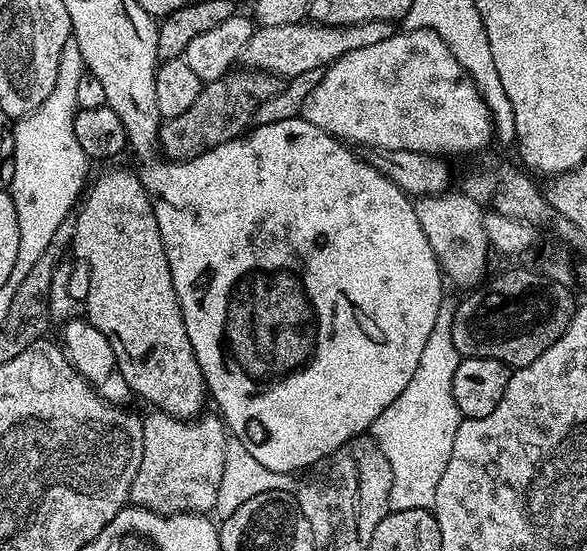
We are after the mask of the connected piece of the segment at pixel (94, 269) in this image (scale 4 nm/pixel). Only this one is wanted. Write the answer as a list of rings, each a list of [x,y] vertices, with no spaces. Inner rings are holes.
[[[109,169],[84,190],[83,200],[75,213],[77,230],[73,233],[73,249],[77,257],[89,268],[89,286],[85,289],[84,316],[111,343],[117,356],[117,372],[127,379],[130,390],[153,404],[154,410],[170,413],[173,417],[192,419],[207,405],[205,375],[195,357],[188,338],[187,327],[181,314],[181,304],[175,295],[175,283],[171,279],[171,267],[159,235],[159,223],[155,219],[149,193],[143,187],[140,176],[129,169]]]

